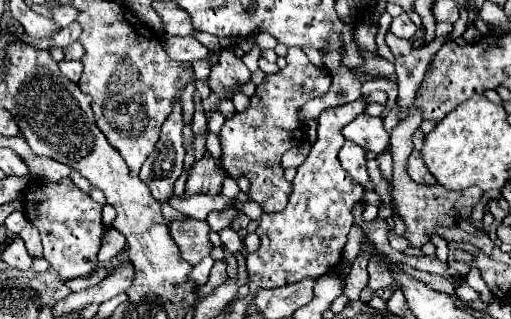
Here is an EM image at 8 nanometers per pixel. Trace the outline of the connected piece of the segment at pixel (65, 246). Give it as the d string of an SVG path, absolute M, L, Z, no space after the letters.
M40 179L26 193L24 209L30 223L36 225L42 235L44 259L62 281L84 277L98 269L98 251L104 237L102 205L98 205L88 193L80 191L70 179L66 179L66 183L46 183Z

